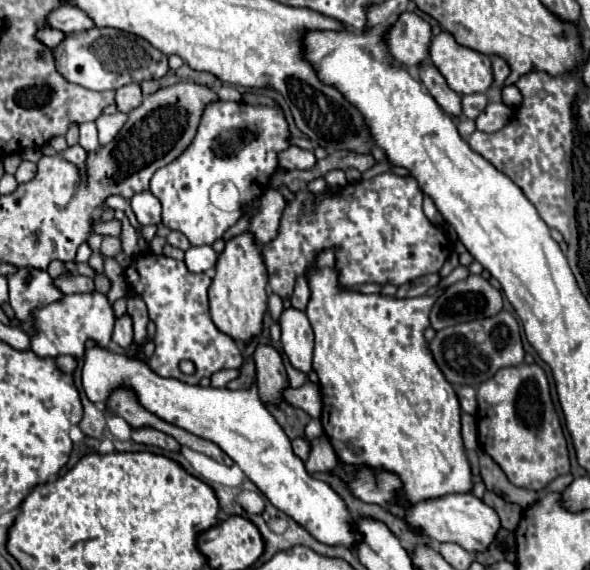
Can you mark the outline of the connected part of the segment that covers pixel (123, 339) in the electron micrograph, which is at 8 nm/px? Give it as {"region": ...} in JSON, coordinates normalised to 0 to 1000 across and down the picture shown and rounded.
{"region":[[[208,554],[208,558],[195,561],[192,600],[202,604],[208,614],[222,611],[222,604],[225,604],[225,572],[222,572],[222,558],[219,554]]]}

